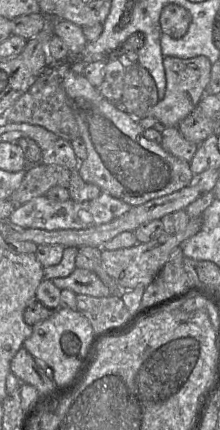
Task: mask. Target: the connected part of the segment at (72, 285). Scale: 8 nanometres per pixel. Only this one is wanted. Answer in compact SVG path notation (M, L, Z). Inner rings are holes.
M75 268L68 277L55 278L51 281L59 290L67 289L76 295L88 295L96 298L111 296L110 290L100 278L86 269Z

